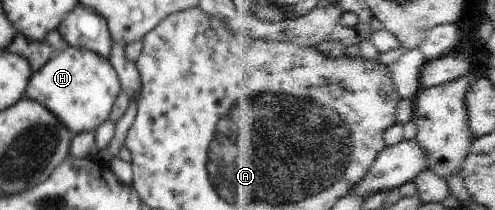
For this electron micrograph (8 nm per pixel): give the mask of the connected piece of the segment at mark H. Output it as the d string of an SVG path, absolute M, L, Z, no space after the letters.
M68 47L33 72L25 98L35 99L45 106L75 135L96 130L107 122L121 90L120 79L108 59L80 47Z

